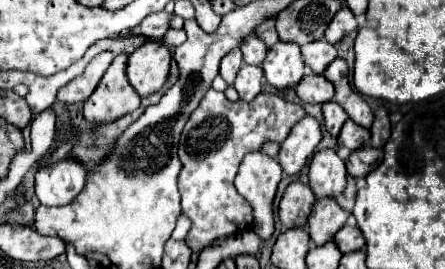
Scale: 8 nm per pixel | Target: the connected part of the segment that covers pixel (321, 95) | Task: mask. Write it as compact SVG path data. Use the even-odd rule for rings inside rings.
M308 73L296 85L296 95L304 103L328 103L334 97L334 85L324 75Z

